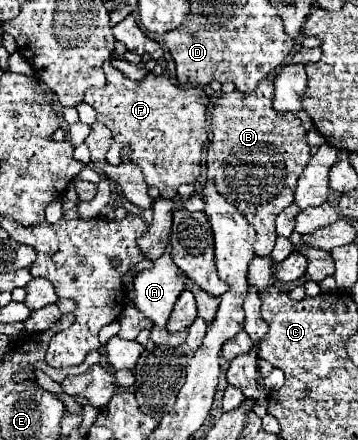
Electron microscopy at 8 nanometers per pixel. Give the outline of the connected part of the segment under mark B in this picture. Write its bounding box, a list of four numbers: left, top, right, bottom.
[206,80,310,256]

